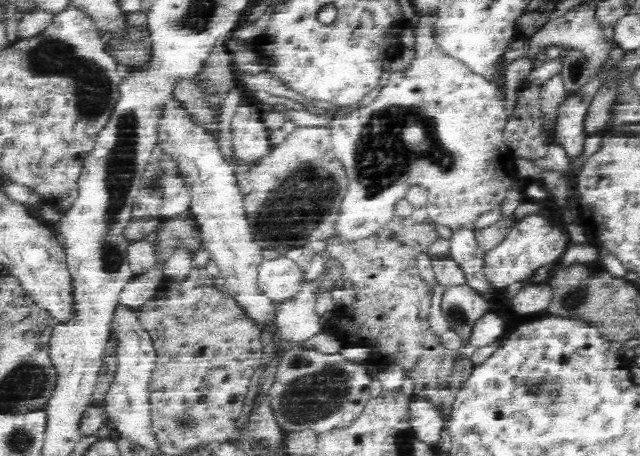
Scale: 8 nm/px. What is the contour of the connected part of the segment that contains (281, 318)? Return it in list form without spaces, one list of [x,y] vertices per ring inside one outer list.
[[[324,276],[312,283],[303,283],[295,297],[276,306],[275,327],[281,341],[291,341],[292,345],[301,347],[305,341],[324,332],[315,311],[316,292]]]

